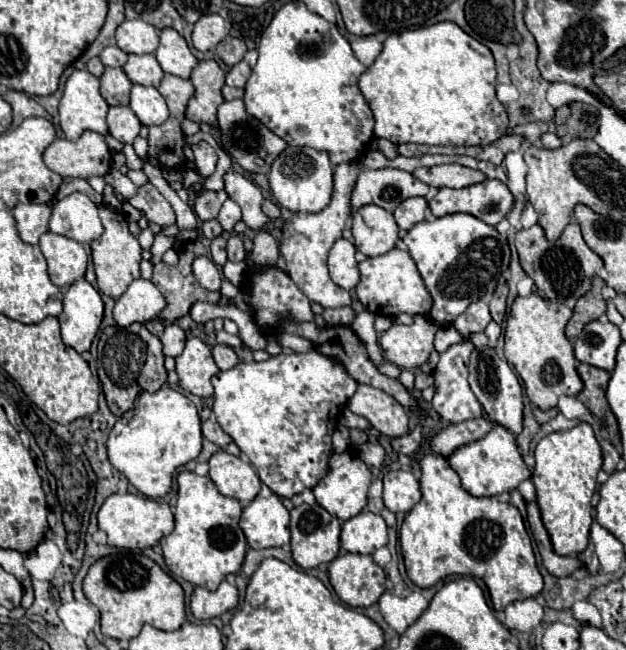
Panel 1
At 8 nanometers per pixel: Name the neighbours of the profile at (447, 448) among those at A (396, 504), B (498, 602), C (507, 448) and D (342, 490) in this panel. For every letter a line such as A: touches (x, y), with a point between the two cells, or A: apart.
A: apart
B: touches (438, 454)
C: touches (471, 441)
D: apart

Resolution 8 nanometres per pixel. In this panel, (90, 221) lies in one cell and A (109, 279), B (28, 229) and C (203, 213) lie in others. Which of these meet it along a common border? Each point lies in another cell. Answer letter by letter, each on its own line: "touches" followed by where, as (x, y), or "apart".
A: touches (100, 222)
B: touches (50, 217)
C: apart

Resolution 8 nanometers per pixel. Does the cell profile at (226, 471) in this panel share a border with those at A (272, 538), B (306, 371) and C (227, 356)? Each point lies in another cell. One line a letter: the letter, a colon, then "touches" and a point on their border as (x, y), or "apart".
A: touches (251, 500)
B: touches (254, 468)
C: apart

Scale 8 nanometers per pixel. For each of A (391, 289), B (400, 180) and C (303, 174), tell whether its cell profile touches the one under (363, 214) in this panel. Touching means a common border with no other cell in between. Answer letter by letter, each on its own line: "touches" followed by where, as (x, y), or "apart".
A: touches (379, 255)
B: touches (375, 205)
C: apart

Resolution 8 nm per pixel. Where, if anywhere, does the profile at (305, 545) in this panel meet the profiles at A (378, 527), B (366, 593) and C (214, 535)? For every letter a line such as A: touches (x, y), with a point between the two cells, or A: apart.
A: touches (339, 538)
B: touches (335, 558)
C: apart

